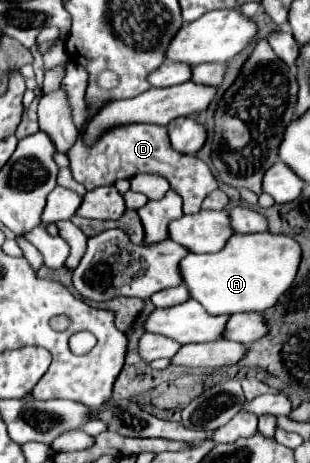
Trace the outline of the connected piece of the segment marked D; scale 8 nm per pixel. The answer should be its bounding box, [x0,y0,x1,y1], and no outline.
[68,124,218,214]

